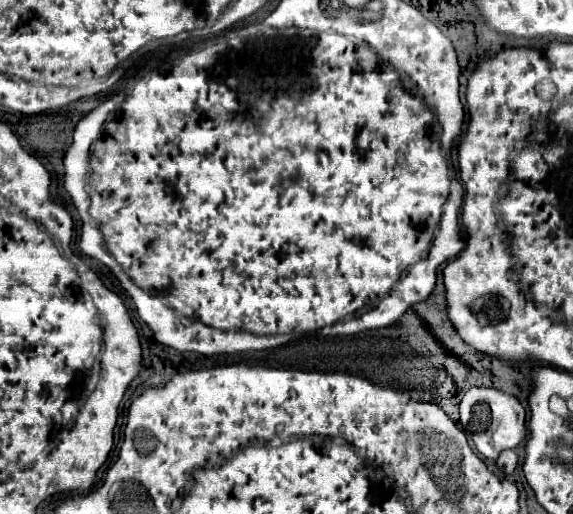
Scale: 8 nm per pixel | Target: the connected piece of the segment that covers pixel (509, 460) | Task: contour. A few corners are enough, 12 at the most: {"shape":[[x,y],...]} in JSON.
{"shape":[[510,449],[498,457],[498,469],[512,475],[516,469],[516,457]]}

